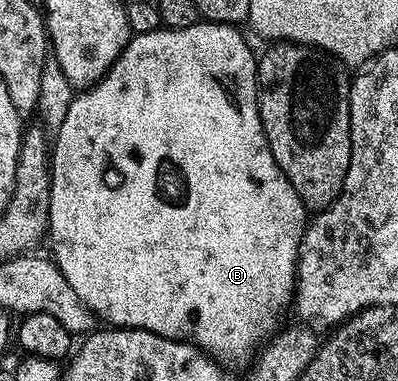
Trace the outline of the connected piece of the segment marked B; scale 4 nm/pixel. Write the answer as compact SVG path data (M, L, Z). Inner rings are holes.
M199 21L187 29L179 29L178 31L162 29L160 31L152 31L151 33L143 33L142 35L133 35L129 40L129 44L121 52L121 56L114 61L110 71L99 82L93 84L92 87L74 94L73 100L71 101L71 109L67 109L67 117L63 119L63 125L55 132L55 140L51 145L51 174L49 176L49 230L47 232L47 239L48 242L53 242L51 258L63 273L63 277L67 277L67 285L71 285L71 289L75 289L75 293L79 293L79 301L83 301L88 305L98 320L105 322L106 319L109 322L106 324L112 325L114 328L140 329L161 335L164 339L188 341L194 347L201 348L202 351L212 355L218 361L247 358L253 350L256 352L262 346L261 339L266 338L265 340L268 340L270 338L269 331L274 330L273 332L276 332L278 330L277 318L288 307L290 310L291 304L295 299L297 256L301 249L301 238L305 236L305 228L307 226L307 208L305 203L299 197L299 193L295 193L291 181L287 181L283 169L279 169L279 165L267 145L267 137L261 124L261 114L259 113L259 105L257 104L259 94L257 85L258 56L255 54L255 51L253 55L248 41L237 31L240 30L236 26L227 23Z

